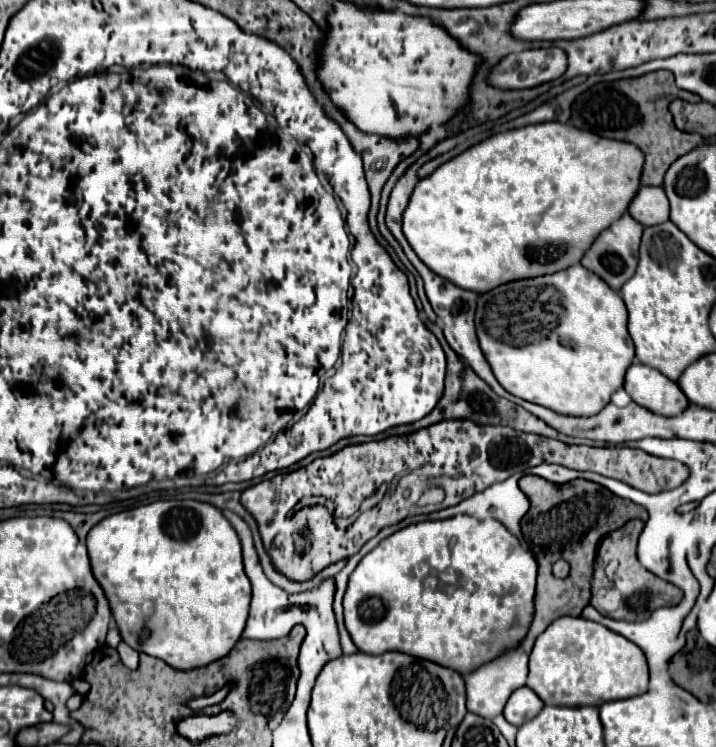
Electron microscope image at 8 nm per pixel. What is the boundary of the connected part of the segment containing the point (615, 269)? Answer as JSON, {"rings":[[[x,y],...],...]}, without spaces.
{"rings":[[[625,213],[619,221],[615,221],[609,229],[605,229],[595,245],[587,251],[587,257],[583,257],[581,265],[593,271],[597,277],[601,277],[613,291],[619,291],[627,279],[633,277],[637,263],[639,263],[639,243],[643,235],[643,225],[639,225],[629,213]]]}

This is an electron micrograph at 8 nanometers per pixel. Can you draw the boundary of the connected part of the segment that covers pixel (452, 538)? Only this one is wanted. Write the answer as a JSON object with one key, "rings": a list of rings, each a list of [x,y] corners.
{"rings":[[[467,515],[445,521],[423,521],[383,539],[355,567],[343,597],[345,625],[353,643],[363,653],[381,655],[399,651],[467,675],[507,651],[519,649],[535,615],[535,579],[535,557],[521,547],[503,523],[495,519],[477,521]]]}

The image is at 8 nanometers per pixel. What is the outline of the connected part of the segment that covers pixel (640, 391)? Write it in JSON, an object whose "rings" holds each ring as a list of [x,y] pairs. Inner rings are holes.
{"rings":[[[633,363],[627,369],[625,391],[637,405],[663,417],[683,413],[691,403],[675,381],[643,363]]]}

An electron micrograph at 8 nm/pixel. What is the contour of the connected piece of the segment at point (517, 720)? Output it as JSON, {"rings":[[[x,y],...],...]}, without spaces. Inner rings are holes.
{"rings":[[[519,687],[507,701],[503,717],[515,725],[521,727],[525,721],[533,719],[539,711],[543,709],[543,701],[535,695],[535,691],[531,691],[529,687]]]}

